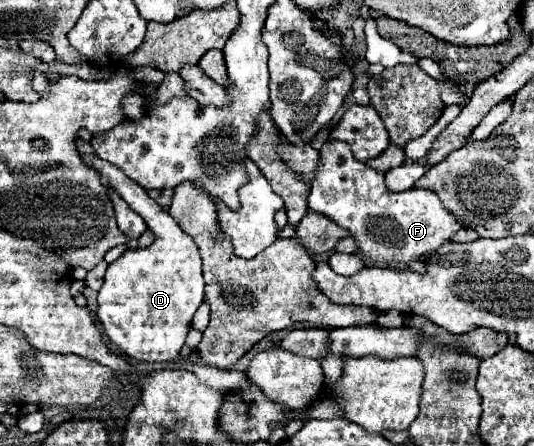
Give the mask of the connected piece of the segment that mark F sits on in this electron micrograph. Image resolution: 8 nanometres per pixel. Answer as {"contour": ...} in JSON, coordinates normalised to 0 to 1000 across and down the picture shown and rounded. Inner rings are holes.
{"contour":[[[614,316],[599,334],[599,379],[592,388],[592,401],[584,406],[584,424],[577,437],[577,469],[622,491],[629,504],[648,513],[655,531],[663,531],[678,590],[685,599],[719,599],[719,603],[764,603],[772,585],[787,585],[801,576],[809,563],[816,563],[824,549],[846,540],[846,527],[865,509],[858,491],[828,460],[820,437],[801,424],[764,424],[764,428],[730,428],[723,419],[719,392],[704,379],[689,374],[685,365],[674,365],[652,325],[644,316]]]}

